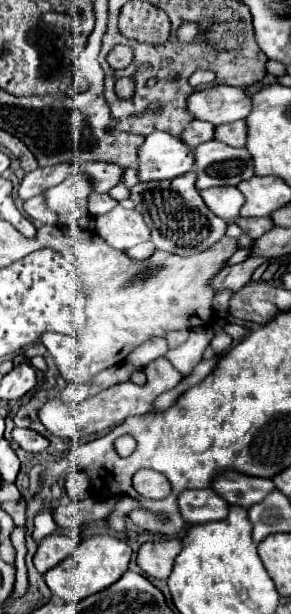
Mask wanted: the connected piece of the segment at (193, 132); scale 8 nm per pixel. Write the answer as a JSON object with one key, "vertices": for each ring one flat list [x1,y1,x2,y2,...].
{"vertices":[[190,121,188,127,182,131,180,139,186,141,194,141,194,143,186,143,190,149,198,147,204,141,210,141,214,135,214,125,212,123,202,123,202,121]]}

